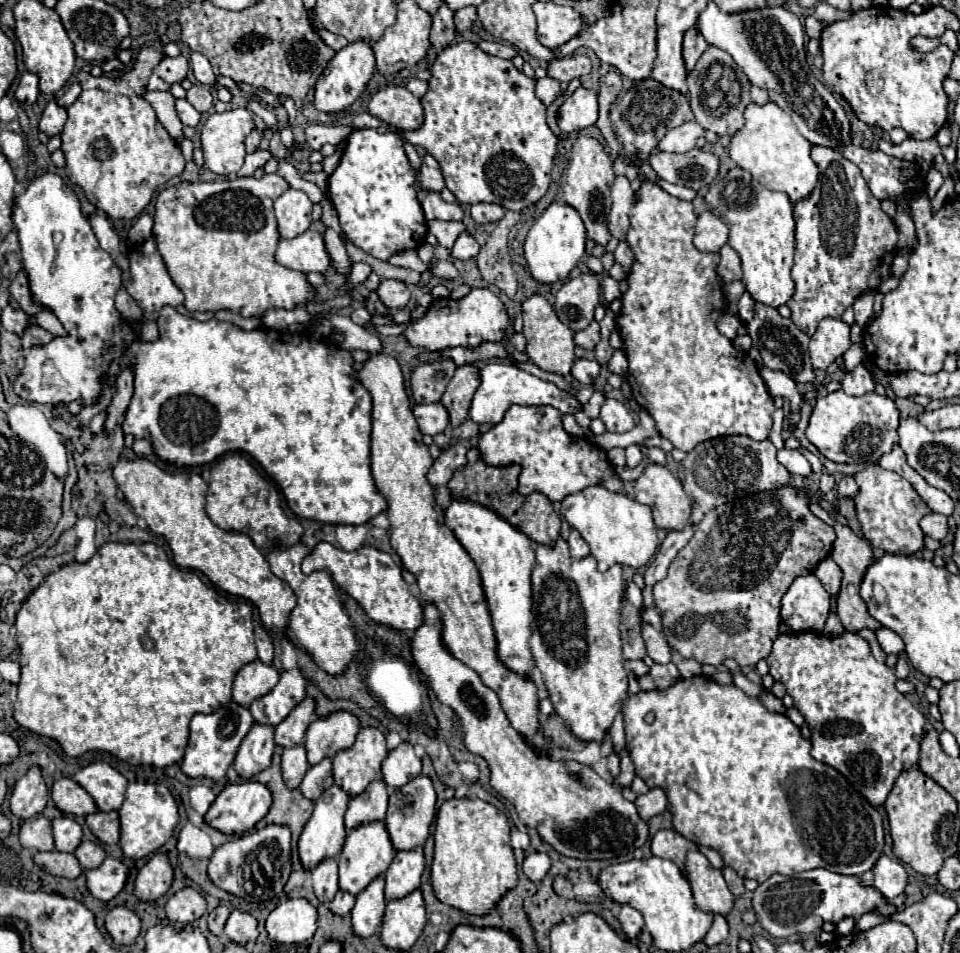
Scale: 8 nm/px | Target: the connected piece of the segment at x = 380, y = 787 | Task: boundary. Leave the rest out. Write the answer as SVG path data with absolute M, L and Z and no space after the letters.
M374 779L364 793L350 797L346 809L346 829L354 829L354 825L366 821L384 819L388 809L388 785L384 779Z

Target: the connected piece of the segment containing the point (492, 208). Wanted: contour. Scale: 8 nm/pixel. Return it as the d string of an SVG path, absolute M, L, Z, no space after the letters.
M476 203L472 205L472 219L478 223L478 225L484 225L484 223L492 223L492 221L500 221L504 217L506 209L502 205L496 205L496 203Z

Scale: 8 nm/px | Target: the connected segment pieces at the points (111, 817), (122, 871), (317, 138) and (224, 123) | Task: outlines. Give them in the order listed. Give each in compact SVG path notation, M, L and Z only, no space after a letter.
M98 811L86 817L86 823L90 831L102 841L102 843L118 843L120 839L120 817L118 811Z
M106 857L96 869L86 871L86 883L90 893L100 901L110 901L116 897L128 881L128 865L120 859Z
M308 125L306 143L312 151L320 151L324 143L338 145L352 133L352 127L328 127L328 125Z
M232 109L224 113L212 113L202 127L202 153L204 167L216 175L234 175L244 163L244 139L254 129L252 113L248 109Z

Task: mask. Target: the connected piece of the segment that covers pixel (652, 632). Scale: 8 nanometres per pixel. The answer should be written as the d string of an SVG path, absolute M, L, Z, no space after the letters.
M644 625L642 629L642 639L646 643L646 651L648 655L654 659L654 663L670 663L674 659L672 649L668 647L668 643L664 641L664 637L650 625Z

